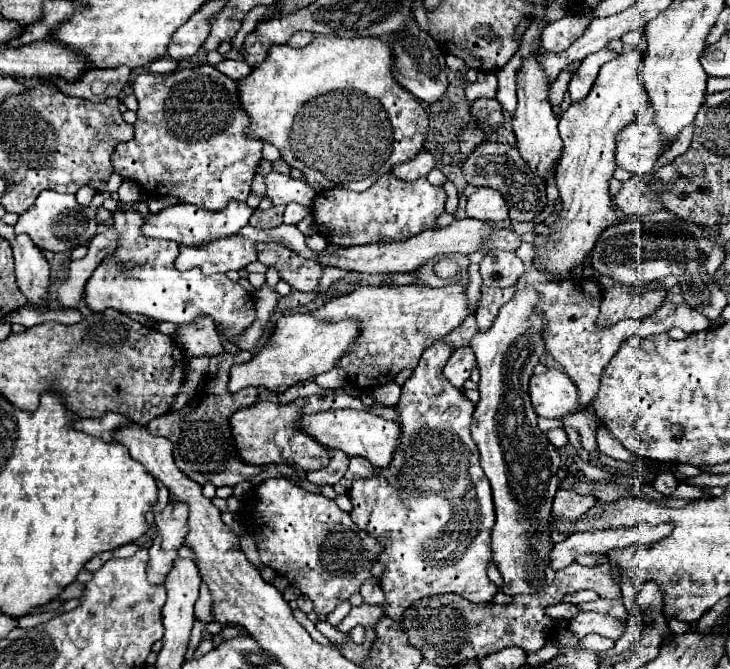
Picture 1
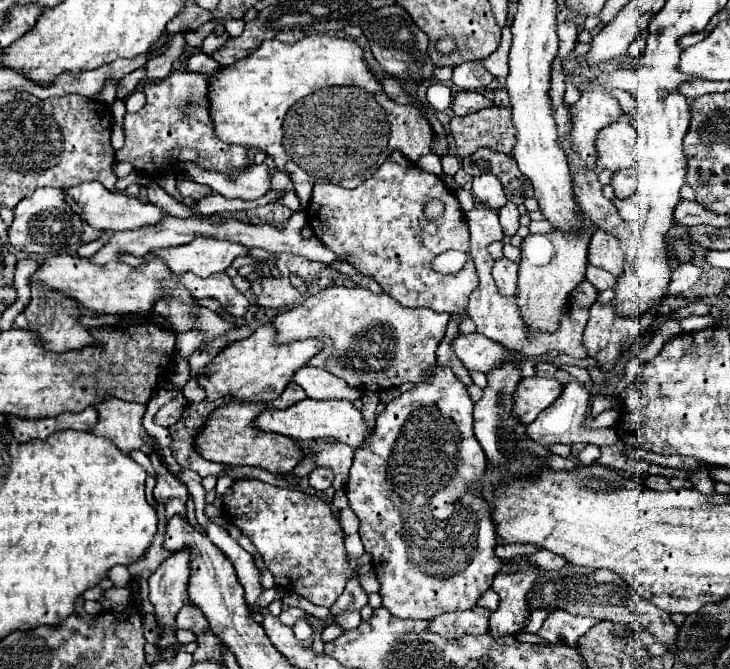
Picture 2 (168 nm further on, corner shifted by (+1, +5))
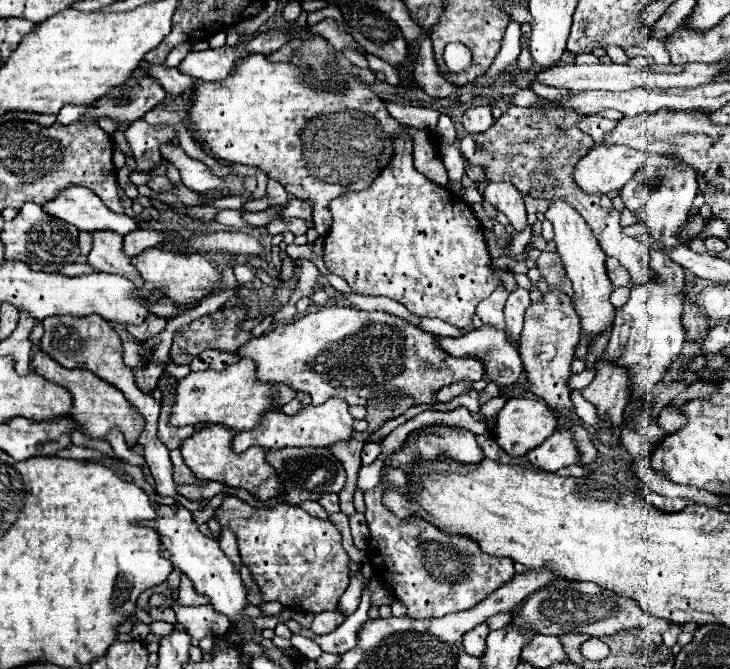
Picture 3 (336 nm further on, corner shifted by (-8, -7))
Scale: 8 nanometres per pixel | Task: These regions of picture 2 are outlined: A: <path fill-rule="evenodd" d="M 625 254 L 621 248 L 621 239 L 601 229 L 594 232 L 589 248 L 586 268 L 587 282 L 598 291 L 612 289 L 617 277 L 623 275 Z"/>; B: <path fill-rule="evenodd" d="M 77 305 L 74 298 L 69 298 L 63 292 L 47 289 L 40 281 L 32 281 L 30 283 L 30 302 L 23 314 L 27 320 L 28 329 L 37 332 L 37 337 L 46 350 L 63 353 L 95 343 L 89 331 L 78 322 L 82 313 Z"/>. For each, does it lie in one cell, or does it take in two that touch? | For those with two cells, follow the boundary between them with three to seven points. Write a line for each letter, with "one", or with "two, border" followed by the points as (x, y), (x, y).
A: two, border (589, 265), (601, 267), (616, 277)
B: one

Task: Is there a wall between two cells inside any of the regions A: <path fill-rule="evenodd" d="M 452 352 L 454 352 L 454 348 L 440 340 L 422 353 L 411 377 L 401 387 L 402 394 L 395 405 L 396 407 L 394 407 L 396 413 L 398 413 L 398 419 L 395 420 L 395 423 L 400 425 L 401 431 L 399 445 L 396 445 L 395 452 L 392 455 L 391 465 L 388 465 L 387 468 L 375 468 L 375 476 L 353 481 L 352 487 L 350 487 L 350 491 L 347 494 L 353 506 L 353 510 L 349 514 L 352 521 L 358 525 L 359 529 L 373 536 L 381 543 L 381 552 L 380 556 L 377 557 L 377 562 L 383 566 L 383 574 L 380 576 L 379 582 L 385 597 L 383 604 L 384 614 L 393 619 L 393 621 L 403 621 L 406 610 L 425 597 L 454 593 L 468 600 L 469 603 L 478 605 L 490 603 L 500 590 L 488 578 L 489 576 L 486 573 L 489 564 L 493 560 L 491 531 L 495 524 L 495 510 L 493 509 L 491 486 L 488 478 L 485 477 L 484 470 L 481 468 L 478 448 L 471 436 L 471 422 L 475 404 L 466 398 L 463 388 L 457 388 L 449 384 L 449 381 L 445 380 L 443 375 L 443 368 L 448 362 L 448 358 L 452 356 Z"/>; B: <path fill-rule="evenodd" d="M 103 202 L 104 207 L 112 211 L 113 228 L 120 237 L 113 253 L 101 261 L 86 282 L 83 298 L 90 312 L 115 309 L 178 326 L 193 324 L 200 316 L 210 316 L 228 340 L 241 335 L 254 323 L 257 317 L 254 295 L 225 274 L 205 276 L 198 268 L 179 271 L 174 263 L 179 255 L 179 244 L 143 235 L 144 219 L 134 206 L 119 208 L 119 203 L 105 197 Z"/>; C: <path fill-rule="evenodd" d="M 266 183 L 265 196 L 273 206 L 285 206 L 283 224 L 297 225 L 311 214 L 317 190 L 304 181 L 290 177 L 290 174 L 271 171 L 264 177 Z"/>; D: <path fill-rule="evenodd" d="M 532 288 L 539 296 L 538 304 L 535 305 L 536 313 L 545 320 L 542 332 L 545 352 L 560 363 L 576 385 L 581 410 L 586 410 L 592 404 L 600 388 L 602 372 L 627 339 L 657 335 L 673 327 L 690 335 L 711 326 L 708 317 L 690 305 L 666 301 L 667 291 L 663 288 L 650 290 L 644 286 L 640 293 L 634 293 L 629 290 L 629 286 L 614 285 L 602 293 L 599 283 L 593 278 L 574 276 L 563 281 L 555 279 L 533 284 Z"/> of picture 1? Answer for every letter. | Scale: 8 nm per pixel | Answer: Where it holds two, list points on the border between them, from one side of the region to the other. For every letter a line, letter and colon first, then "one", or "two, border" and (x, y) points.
A: one
B: one
C: two, border (284, 205), (294, 201), (310, 208)
D: two, border (602, 293), (595, 319), (595, 323), (601, 328), (628, 317), (642, 320), (665, 300)

